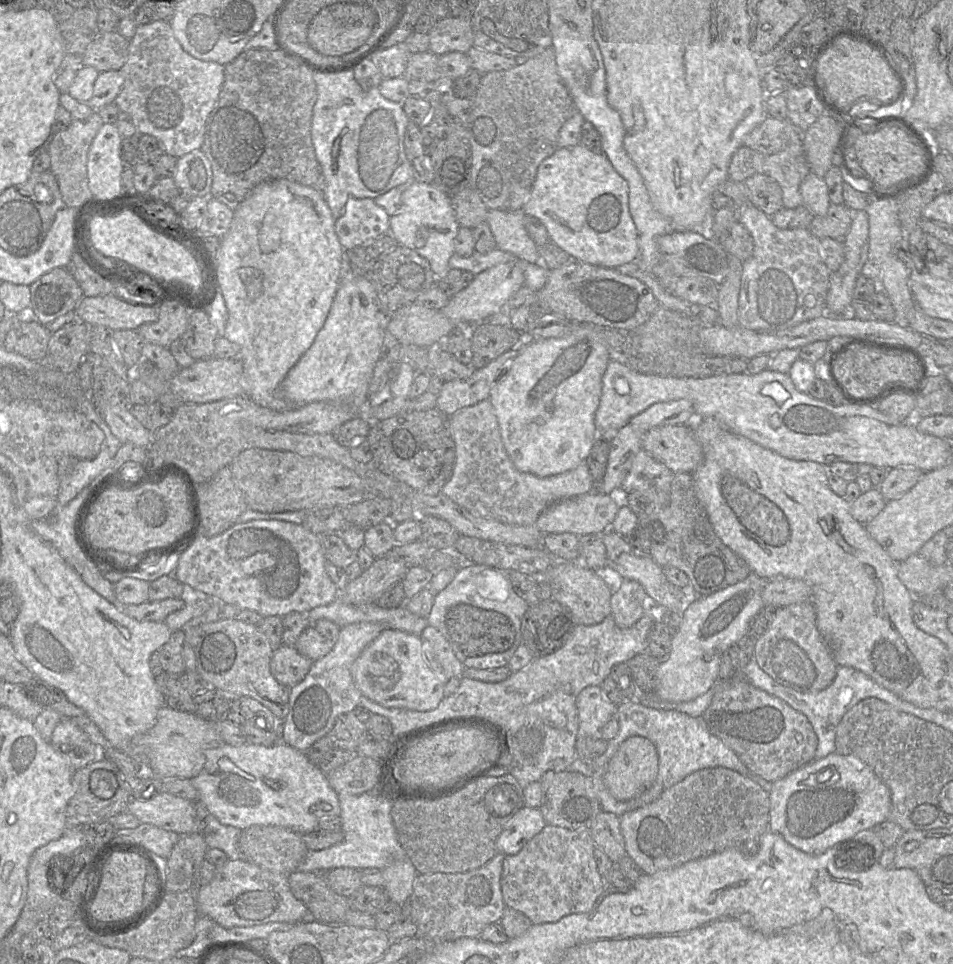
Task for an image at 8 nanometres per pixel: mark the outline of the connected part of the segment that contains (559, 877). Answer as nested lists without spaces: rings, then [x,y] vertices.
[[[546,824],[518,854],[505,856],[501,891],[506,907],[523,913],[532,925],[553,923],[570,914],[589,912],[606,891],[605,882],[597,870],[594,849],[589,829],[569,830]]]

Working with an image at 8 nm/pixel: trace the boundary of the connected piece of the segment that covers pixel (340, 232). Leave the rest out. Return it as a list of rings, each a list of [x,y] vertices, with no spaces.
[[[350,198],[345,205],[345,212],[335,220],[335,232],[345,250],[360,246],[368,241],[390,233],[390,216],[377,205],[375,198]]]

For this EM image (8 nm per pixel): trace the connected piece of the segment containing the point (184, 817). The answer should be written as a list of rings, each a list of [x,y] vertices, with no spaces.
[[[160,792],[146,801],[131,799],[126,811],[141,823],[188,835],[195,832],[194,802]]]

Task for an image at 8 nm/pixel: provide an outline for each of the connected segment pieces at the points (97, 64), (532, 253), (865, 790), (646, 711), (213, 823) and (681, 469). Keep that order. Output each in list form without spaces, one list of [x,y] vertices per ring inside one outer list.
[[[118,31],[100,33],[82,55],[83,65],[94,67],[99,72],[118,71],[127,61],[129,44],[130,39],[125,38]]]
[[[488,209],[486,221],[497,248],[512,253],[519,260],[542,264],[537,245],[526,230],[525,217],[522,210]]]
[[[833,752],[824,758],[814,759],[773,782],[770,792],[769,829],[797,849],[817,855],[843,841],[852,841],[853,836],[862,830],[872,829],[887,821],[890,811],[890,790],[873,769],[854,756]]]
[[[628,700],[618,705],[618,722],[618,733],[607,741],[607,749],[601,756],[595,759],[591,758],[591,754],[590,758],[576,756],[566,769],[591,777],[600,799],[602,812],[611,812],[620,817],[625,812],[636,809],[634,798],[627,801],[615,799],[603,782],[608,761],[615,754],[620,744],[631,736],[643,736],[655,745],[659,756],[656,783],[660,783],[665,789],[697,770],[713,767],[732,769],[754,781],[754,772],[747,768],[730,747],[708,730],[702,716],[691,717],[678,711],[656,710],[645,707],[635,700]]]
[[[210,814],[203,836],[208,848],[222,850],[229,860],[244,859],[239,849],[239,839],[242,830],[221,824],[217,818]]]
[[[689,424],[650,429],[642,438],[642,450],[674,473],[692,474],[703,461],[703,449]]]

